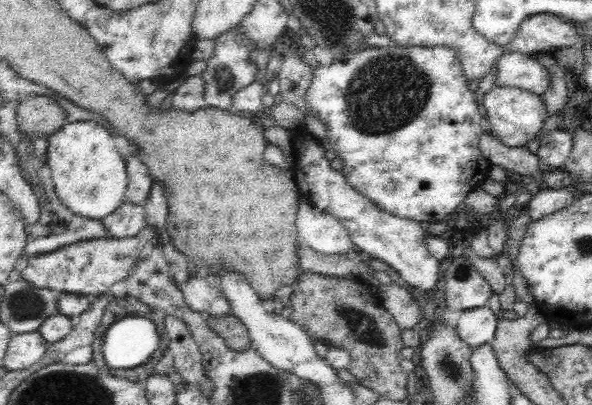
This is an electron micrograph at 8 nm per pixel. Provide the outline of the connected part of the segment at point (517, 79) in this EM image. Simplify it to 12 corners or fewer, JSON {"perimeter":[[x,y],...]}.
{"perimeter":[[510,50],[493,63],[493,87],[541,95],[548,74],[532,55]]}

